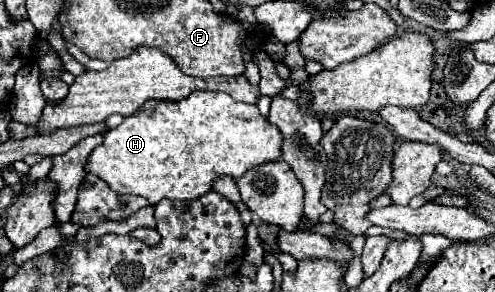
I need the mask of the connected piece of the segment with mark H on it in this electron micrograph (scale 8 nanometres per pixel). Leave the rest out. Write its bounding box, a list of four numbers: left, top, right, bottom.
[87,91,281,205]

